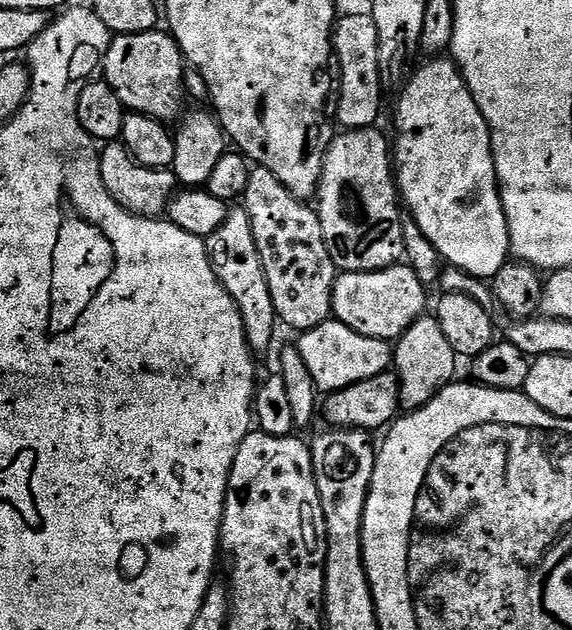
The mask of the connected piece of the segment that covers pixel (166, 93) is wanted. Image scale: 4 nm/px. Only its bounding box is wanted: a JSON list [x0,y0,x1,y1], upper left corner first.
[103,30,187,122]

